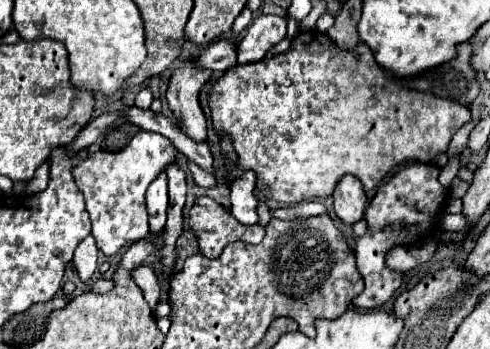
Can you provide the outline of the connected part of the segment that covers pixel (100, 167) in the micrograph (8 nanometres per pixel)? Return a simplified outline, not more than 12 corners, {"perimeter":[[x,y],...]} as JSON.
{"perimeter":[[140,130],[74,168],[98,250],[150,234],[144,194],[180,160]]}

